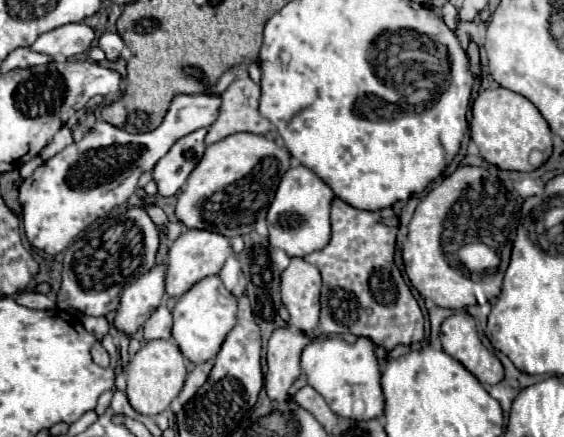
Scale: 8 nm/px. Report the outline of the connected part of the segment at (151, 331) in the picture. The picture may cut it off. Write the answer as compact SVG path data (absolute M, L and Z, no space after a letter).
M159 306L151 318L143 326L143 338L145 340L157 340L157 338L171 338L171 326L173 318L167 306Z

